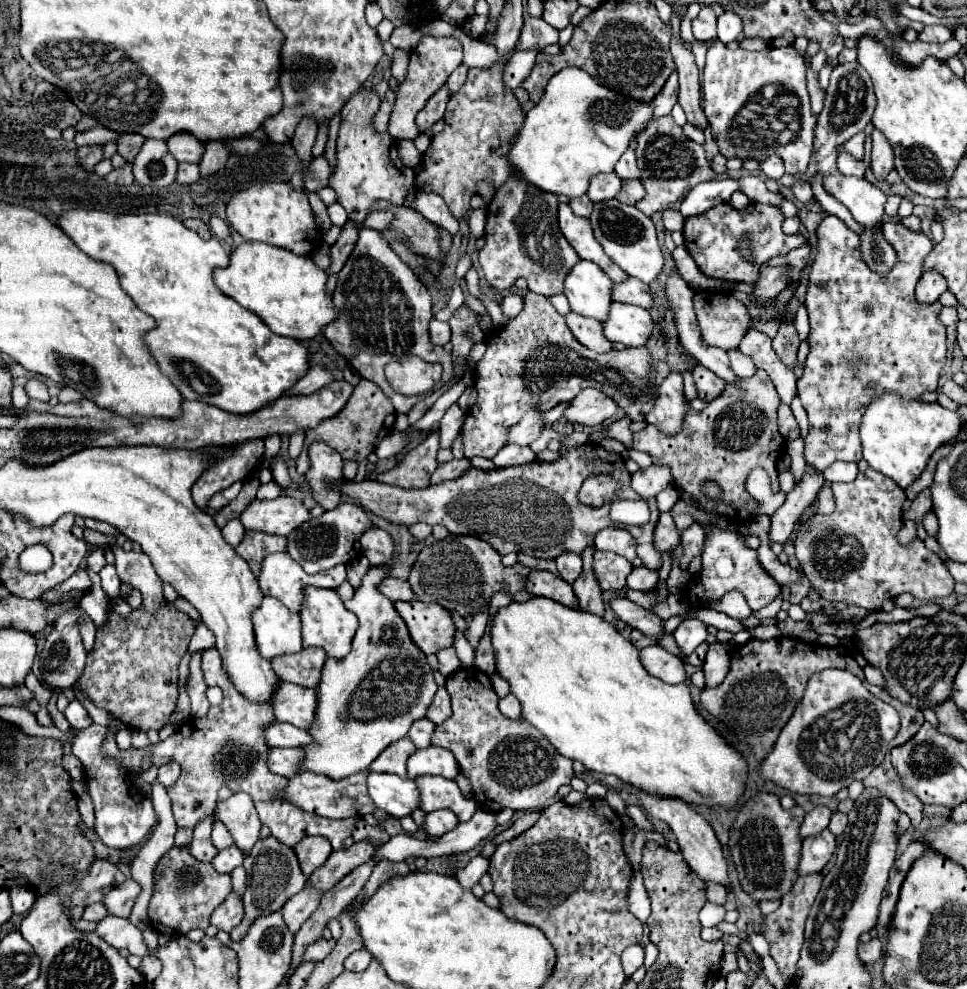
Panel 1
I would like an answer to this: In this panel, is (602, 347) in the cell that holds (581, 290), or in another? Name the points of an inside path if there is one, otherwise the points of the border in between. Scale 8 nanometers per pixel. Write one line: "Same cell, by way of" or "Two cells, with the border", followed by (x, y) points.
Two cells, with the border (572, 311), (575, 311), (576, 313), (583, 315), (584, 317), (591, 317), (592, 319), (597, 319), (599, 322), (601, 322)

